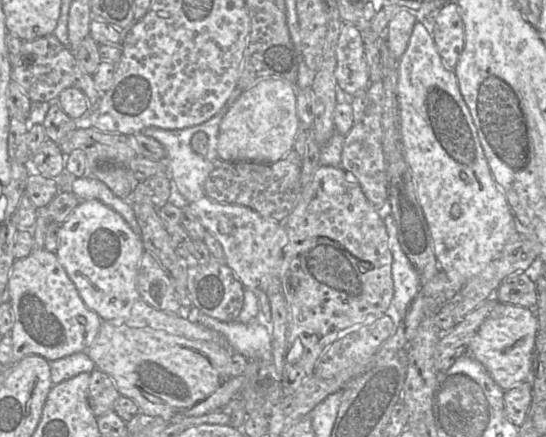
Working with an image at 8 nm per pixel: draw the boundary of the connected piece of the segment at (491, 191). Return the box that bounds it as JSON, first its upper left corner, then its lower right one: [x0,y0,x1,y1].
[397,21,518,289]

